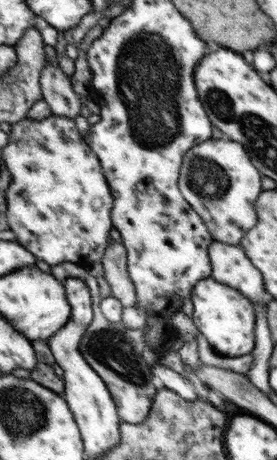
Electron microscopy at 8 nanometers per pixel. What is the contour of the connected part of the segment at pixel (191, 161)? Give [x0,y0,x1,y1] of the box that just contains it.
[179,135,260,245]

